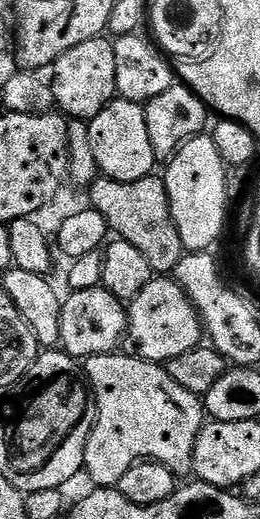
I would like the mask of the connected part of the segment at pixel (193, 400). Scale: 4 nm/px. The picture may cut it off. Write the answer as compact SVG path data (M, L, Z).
M137 355L92 356L85 361L84 375L92 393L94 429L90 432L88 446L84 450L85 475L90 475L90 484L109 488L116 486L124 474L139 460L155 460L168 466L176 474L189 473L192 468L192 454L196 438L204 423L204 404L184 386L172 382L165 367L153 360L140 360Z

